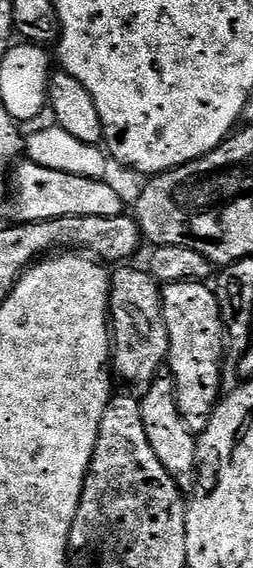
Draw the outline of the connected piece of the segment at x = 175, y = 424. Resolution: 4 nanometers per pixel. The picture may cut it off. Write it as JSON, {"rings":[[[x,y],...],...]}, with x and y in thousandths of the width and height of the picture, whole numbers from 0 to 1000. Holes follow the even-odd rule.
{"rings":[[[640,662],[589,674],[577,701],[557,702],[569,732],[573,776],[601,782],[632,817],[688,840],[704,861],[723,866],[763,864],[775,856],[775,836],[791,827],[791,785],[743,748],[739,738],[704,724],[696,681],[668,664]],[[739,750],[739,752],[735,752]],[[767,856],[767,857],[763,857]]]}

